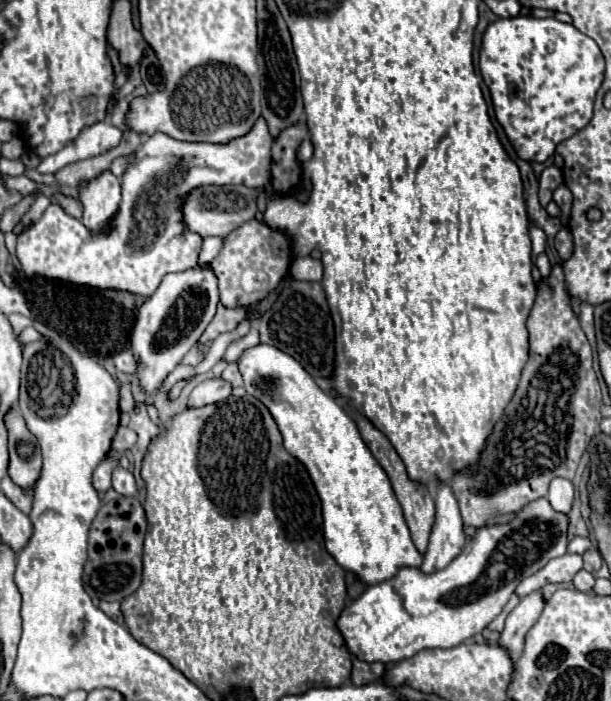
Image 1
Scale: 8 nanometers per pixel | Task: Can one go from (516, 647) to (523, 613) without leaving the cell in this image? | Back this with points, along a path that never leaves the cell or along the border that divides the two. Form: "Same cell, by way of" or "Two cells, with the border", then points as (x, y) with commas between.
Same cell, by way of (521, 630)

